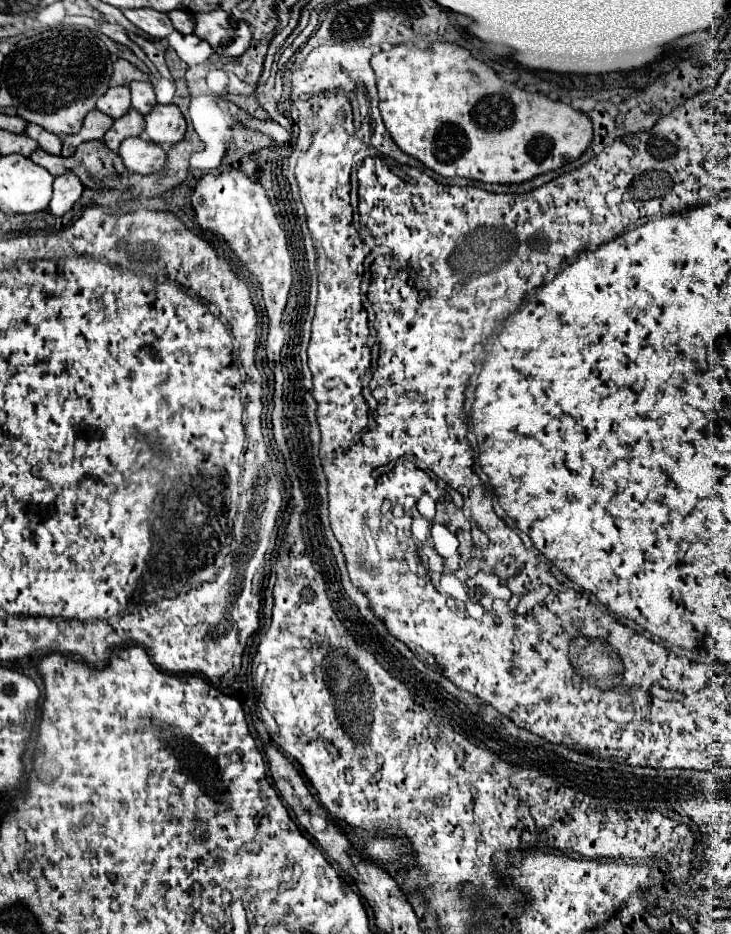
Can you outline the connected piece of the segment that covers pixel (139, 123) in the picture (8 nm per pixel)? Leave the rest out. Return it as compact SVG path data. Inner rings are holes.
M131 109L127 115L123 115L121 119L117 119L117 121L113 123L113 127L105 133L103 141L105 141L105 145L107 145L109 149L117 151L123 139L127 139L127 137L137 137L137 135L141 135L143 131L145 131L145 119L143 119L143 115L137 113L135 109Z

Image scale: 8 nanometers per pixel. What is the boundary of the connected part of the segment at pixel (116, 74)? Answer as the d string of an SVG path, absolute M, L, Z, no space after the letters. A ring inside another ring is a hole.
M119 59L113 67L113 77L111 77L111 83L115 85L129 85L131 81L149 81L149 75L145 75L143 71L139 71L135 65L131 65L129 61L125 59Z

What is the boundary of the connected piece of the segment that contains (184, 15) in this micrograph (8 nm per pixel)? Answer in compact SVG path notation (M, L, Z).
M175 9L169 13L169 19L173 21L173 27L183 33L183 35L189 35L193 33L193 21L195 17L189 13L189 11L181 11L181 9Z

